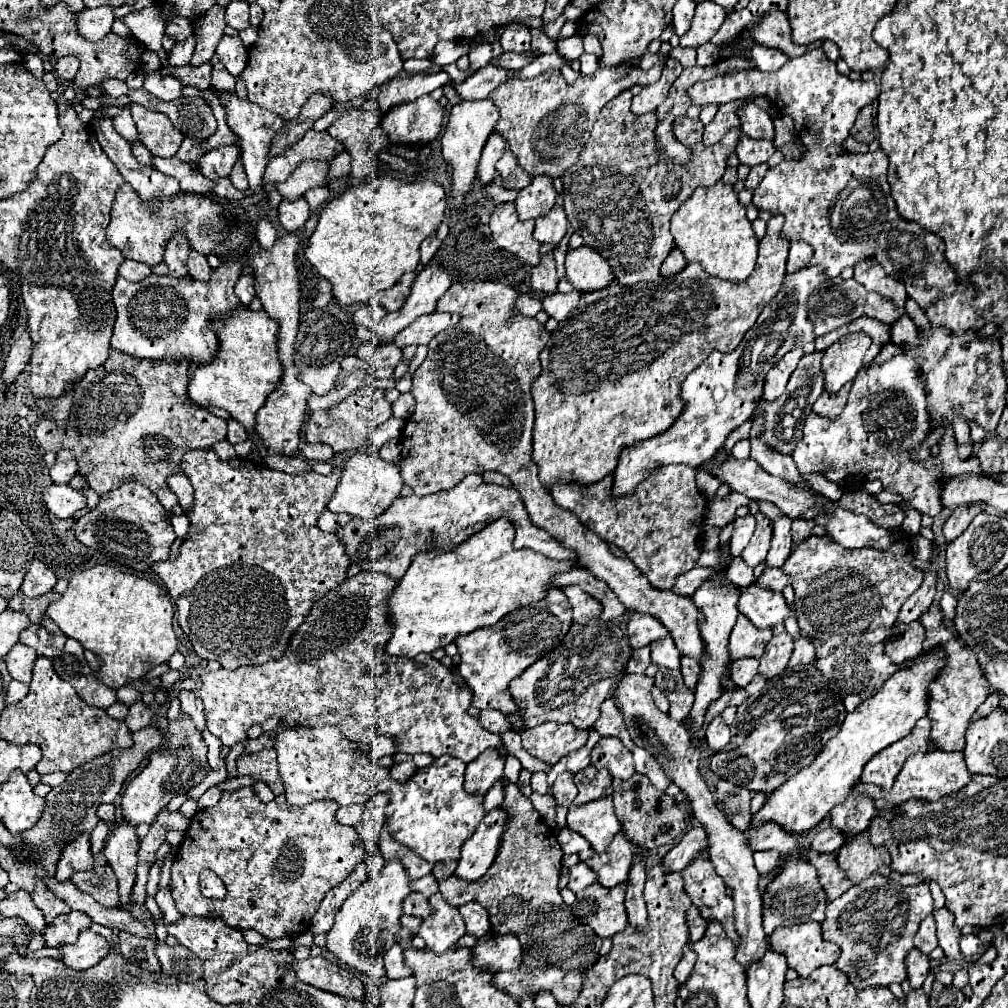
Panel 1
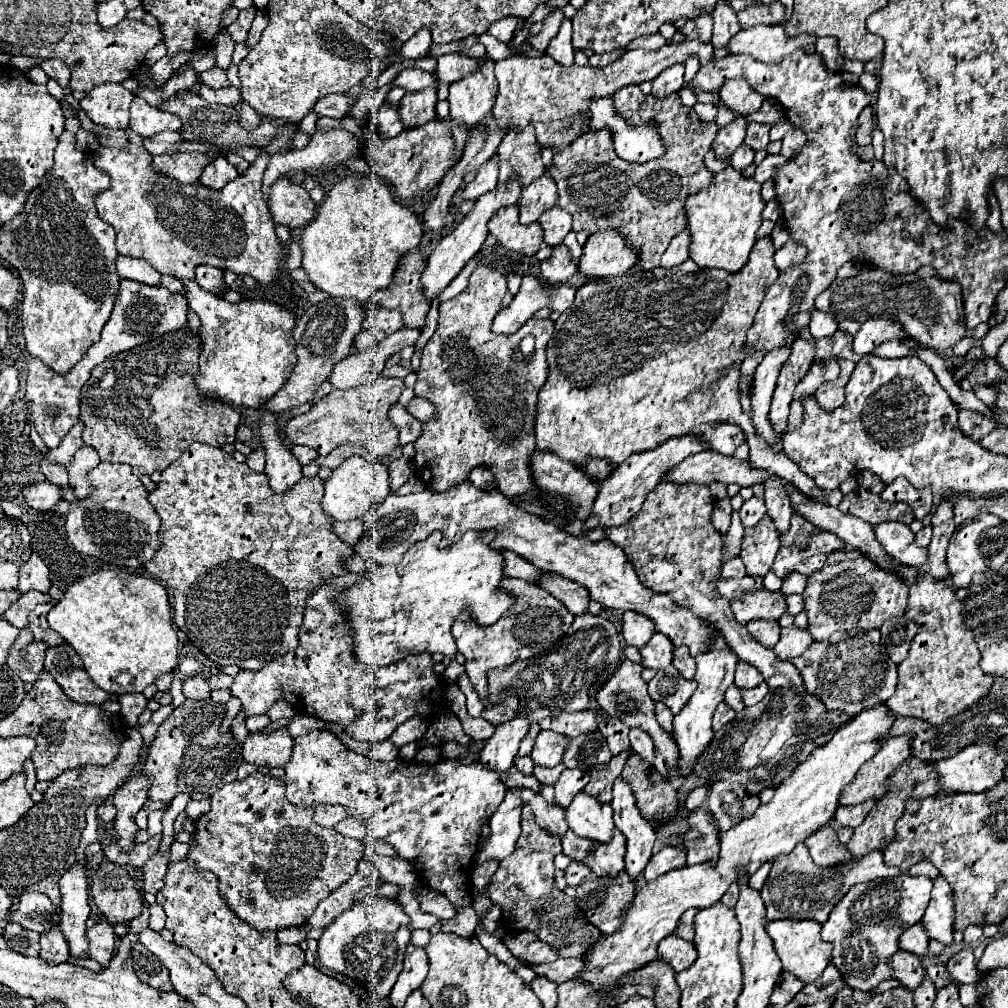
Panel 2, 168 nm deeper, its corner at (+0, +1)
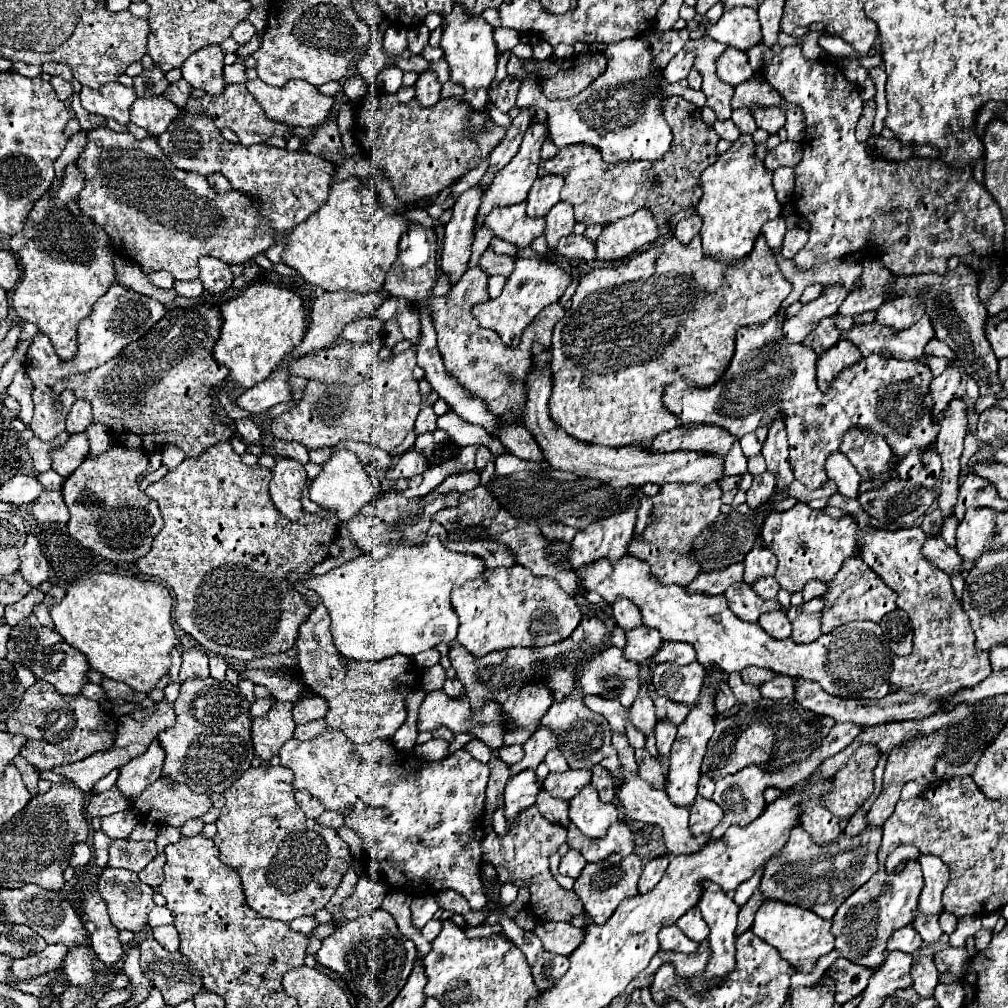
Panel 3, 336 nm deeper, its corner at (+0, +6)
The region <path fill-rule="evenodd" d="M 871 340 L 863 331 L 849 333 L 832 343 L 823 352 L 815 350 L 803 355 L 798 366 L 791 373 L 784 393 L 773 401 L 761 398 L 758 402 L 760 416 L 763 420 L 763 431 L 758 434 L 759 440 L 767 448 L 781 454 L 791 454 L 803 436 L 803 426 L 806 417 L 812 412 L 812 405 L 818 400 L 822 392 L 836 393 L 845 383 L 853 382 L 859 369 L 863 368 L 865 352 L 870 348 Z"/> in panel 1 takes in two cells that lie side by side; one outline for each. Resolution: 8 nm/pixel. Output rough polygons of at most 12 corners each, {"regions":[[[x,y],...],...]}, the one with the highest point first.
{"regions":[[[844,335],[823,351],[823,392],[836,393],[864,366],[870,337]],[[823,352],[803,355],[784,393],[759,400],[772,451],[791,454],[823,392]]]}

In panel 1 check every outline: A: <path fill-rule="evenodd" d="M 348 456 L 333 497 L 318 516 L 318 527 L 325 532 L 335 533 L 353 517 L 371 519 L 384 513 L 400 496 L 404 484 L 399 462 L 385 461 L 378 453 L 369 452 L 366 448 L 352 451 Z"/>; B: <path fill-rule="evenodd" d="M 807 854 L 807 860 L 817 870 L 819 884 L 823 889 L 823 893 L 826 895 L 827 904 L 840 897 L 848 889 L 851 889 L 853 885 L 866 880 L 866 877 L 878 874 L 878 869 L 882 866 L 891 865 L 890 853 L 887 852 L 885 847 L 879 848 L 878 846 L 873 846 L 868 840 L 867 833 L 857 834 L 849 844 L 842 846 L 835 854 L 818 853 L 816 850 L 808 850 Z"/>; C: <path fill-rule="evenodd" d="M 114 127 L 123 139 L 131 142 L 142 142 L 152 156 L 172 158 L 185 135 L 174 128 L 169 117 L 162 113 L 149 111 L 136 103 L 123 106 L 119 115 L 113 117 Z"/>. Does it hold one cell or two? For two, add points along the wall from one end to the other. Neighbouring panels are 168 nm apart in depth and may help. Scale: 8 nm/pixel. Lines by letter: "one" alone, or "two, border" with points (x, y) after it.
A: two, border (326, 508), (334, 512), (348, 512), (353, 516)
B: two, border (835, 854), (837, 867), (854, 884)
C: two, border (129, 106), (131, 119), (139, 132), (139, 139), (141, 141)

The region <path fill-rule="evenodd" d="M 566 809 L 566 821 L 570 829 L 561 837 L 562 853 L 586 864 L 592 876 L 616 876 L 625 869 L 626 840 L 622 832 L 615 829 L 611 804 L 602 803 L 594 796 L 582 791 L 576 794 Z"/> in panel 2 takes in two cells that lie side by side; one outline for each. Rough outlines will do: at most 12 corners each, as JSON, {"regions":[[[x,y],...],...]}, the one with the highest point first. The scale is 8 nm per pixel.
{"regions":[[[582,791],[565,809],[574,834],[604,844],[615,832],[611,804]],[[568,829],[562,853],[586,864],[592,876],[625,869],[626,840],[615,829],[606,844]]]}

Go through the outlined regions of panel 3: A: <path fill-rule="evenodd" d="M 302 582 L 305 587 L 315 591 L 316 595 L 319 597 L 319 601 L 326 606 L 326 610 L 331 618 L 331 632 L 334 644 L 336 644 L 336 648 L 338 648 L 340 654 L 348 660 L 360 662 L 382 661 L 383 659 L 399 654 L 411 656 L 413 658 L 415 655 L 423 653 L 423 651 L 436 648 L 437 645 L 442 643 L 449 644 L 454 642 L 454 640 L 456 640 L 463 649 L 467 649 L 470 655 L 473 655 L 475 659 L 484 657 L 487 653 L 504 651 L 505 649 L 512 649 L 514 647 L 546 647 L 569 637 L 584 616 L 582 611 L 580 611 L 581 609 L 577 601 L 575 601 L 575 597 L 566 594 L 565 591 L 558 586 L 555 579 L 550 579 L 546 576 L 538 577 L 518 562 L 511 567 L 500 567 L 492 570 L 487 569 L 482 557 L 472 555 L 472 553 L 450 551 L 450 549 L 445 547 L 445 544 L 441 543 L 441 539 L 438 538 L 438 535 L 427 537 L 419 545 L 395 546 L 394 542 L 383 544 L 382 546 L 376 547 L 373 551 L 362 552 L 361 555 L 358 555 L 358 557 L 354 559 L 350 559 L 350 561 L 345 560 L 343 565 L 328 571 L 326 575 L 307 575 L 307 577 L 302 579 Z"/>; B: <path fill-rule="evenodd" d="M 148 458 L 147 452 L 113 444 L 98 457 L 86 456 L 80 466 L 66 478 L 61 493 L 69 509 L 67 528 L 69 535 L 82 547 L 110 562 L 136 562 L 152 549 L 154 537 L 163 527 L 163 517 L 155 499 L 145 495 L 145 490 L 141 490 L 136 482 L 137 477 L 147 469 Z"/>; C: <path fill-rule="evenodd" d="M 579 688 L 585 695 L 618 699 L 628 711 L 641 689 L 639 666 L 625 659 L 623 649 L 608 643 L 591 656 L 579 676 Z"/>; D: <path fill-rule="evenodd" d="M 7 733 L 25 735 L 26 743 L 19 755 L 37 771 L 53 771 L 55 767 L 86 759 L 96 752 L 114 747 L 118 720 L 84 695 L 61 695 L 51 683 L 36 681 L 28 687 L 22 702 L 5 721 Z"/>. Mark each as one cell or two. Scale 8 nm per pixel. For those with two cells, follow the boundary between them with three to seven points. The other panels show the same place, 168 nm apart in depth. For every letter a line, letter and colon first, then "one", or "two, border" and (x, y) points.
A: two, border (487, 569), (475, 578), (457, 586), (450, 593), (451, 606), (457, 618), (455, 639)
B: one
C: one
D: one

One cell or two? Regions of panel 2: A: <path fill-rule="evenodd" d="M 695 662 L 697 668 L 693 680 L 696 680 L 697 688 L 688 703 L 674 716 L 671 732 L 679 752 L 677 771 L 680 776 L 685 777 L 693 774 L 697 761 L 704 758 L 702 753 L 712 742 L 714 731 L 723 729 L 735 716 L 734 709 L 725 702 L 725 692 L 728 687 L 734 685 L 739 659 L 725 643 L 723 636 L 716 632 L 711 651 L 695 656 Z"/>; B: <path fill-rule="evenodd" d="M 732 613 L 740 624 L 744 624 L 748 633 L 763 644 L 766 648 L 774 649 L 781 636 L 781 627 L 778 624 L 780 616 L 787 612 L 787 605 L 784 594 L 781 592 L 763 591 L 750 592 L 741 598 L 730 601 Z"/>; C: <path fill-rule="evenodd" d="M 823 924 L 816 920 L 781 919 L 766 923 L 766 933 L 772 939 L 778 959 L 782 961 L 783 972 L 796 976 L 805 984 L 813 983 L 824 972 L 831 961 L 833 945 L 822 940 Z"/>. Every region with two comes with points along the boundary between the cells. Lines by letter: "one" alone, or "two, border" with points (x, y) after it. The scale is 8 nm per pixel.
A: two, border (724, 701), (713, 711), (713, 731)
B: two, border (777, 620), (775, 618), (752, 619), (744, 624)
C: one

